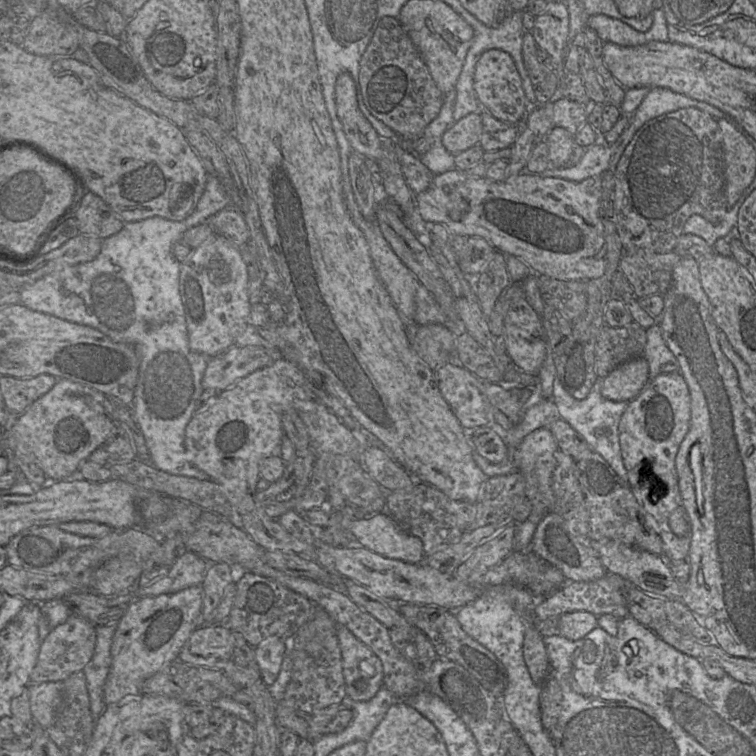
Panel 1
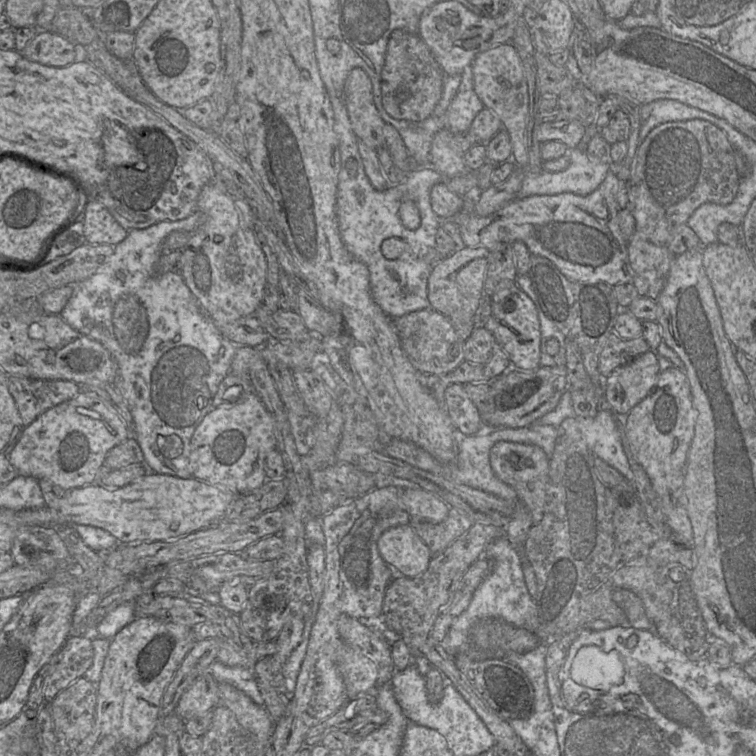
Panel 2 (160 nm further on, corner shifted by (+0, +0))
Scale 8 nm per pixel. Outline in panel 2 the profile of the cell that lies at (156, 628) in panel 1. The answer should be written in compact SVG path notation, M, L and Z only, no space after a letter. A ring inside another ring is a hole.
M137 616L115 634L97 685L98 741L111 736L117 747L133 752L160 732L159 710L164 690L193 644L191 627L154 616Z

